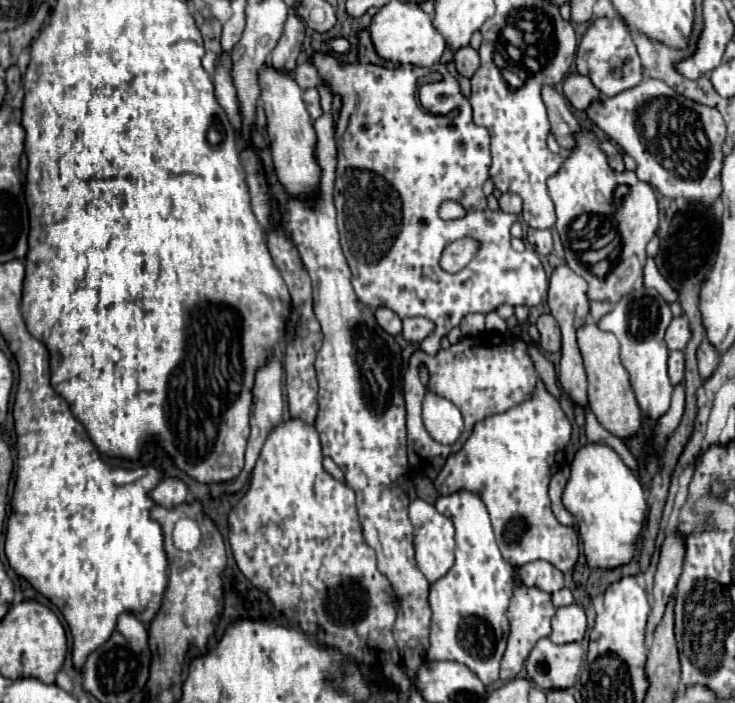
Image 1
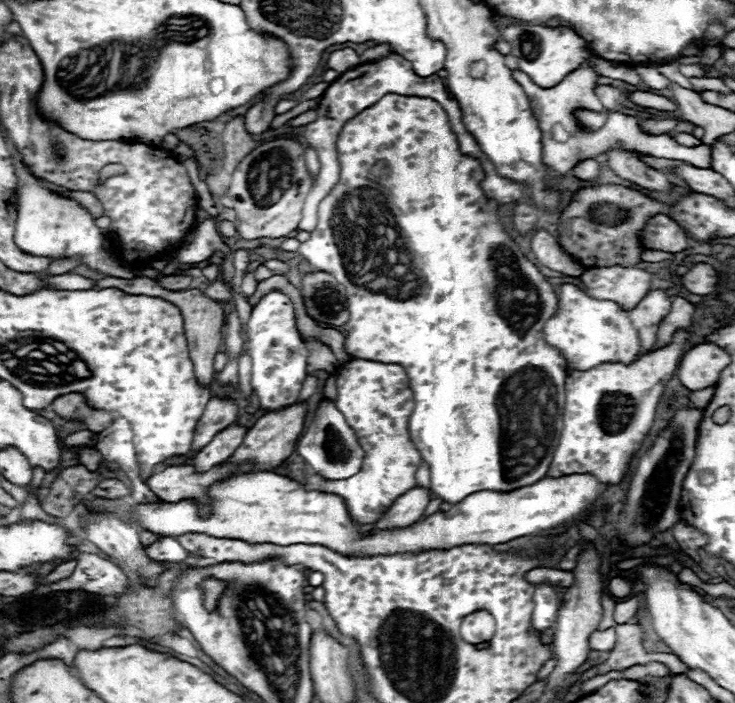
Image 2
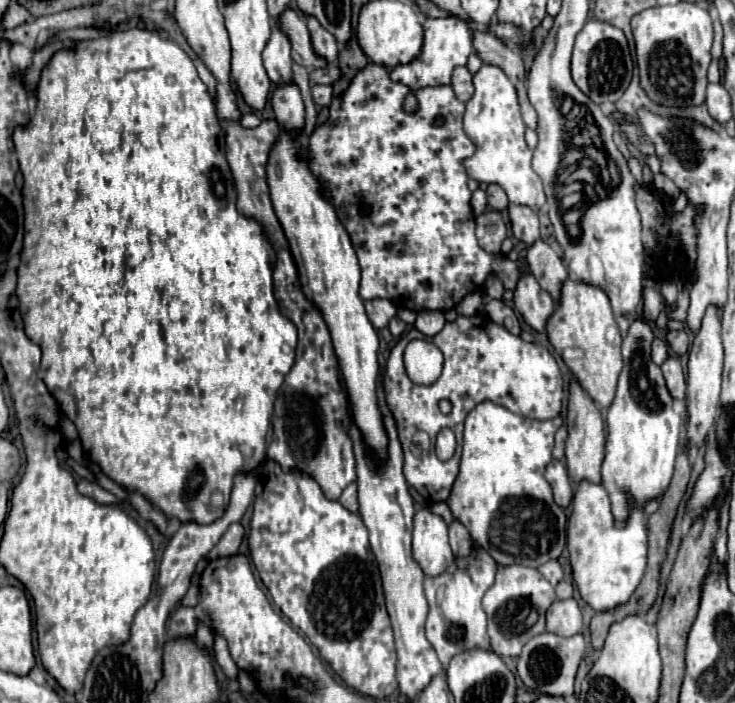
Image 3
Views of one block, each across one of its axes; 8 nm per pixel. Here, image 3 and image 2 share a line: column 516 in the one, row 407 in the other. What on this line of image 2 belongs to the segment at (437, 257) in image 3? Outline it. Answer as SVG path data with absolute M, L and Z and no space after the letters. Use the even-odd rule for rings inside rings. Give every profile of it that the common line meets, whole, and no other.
M282 292L266 294L252 308L244 344L252 356L252 390L262 408L280 410L294 404L306 378L306 346L296 330L292 302Z

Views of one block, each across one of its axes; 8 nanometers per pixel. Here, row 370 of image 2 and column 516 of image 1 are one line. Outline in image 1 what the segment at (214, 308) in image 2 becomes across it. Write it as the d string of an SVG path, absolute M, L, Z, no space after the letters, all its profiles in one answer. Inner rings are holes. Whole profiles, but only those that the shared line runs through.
M506 192L498 198L498 202L500 202L502 212L510 212L510 214L520 214L522 212L522 198L518 194Z

